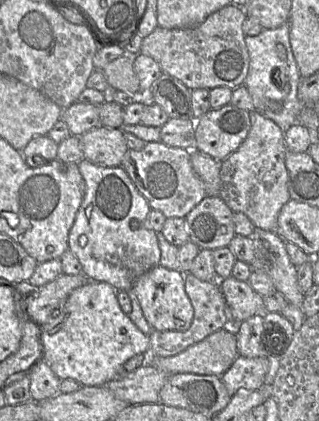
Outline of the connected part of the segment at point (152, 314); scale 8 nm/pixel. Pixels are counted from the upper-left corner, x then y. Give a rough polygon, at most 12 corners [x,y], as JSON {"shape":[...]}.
{"shape":[[157,265],[134,293],[157,331],[187,331],[194,308],[180,270]]}

